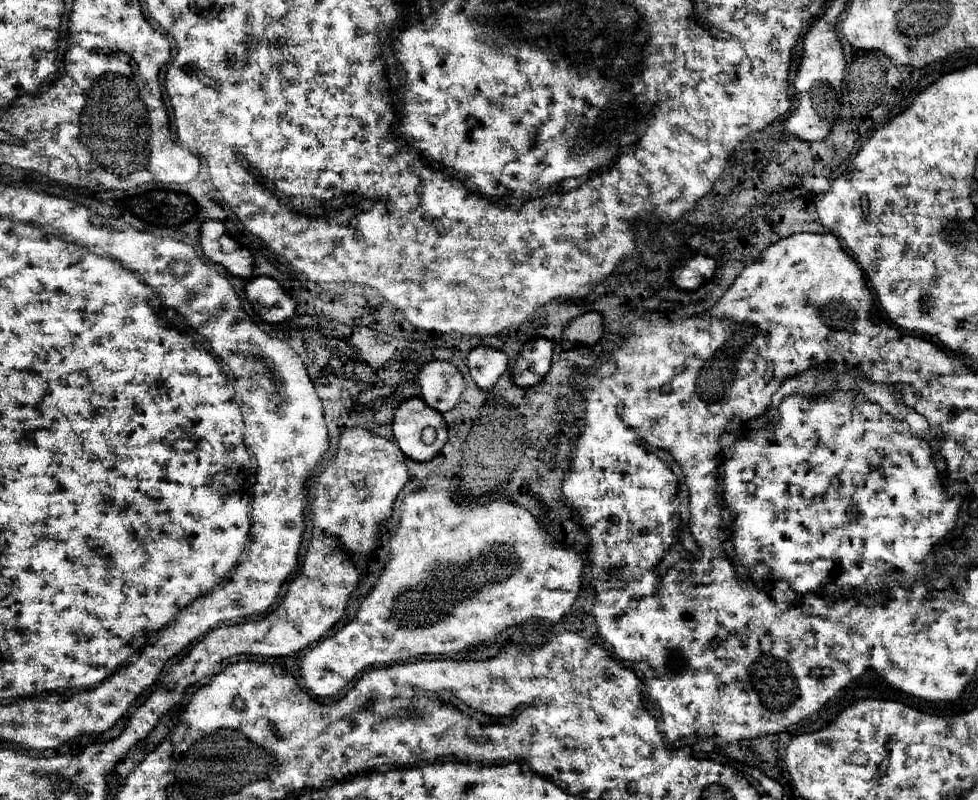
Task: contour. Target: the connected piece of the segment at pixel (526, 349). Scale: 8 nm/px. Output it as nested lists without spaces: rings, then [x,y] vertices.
[[[532,339],[522,347],[520,359],[512,371],[512,381],[518,387],[530,387],[544,379],[550,371],[554,343],[550,339]]]

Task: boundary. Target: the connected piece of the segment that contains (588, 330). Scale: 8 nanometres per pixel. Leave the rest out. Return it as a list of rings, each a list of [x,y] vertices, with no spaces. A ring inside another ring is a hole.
[[[584,313],[570,321],[570,325],[564,329],[562,339],[570,345],[594,345],[604,333],[604,317],[600,313]]]

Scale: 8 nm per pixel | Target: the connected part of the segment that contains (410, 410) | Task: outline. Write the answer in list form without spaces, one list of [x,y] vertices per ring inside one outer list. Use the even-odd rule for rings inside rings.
[[[410,397],[398,405],[394,413],[392,429],[394,429],[398,447],[404,451],[404,455],[408,455],[414,461],[434,459],[442,451],[448,439],[448,433],[446,433],[448,425],[442,413],[430,409],[420,397]],[[424,427],[436,429],[436,441],[432,445],[426,445],[420,439]]]

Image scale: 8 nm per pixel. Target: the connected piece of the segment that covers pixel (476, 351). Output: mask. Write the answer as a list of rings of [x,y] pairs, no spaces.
[[[474,347],[468,353],[468,371],[476,385],[484,391],[492,389],[500,375],[508,369],[508,355],[494,347]]]

